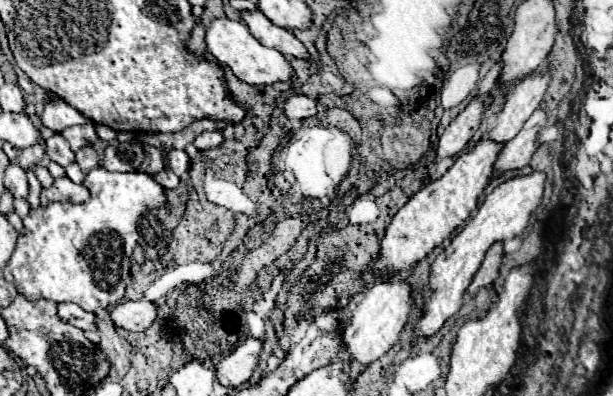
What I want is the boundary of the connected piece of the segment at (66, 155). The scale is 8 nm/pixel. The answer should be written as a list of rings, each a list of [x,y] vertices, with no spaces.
[[[60,134],[46,140],[46,154],[64,168],[74,162],[74,152],[70,150],[70,146],[66,144],[66,140]]]

